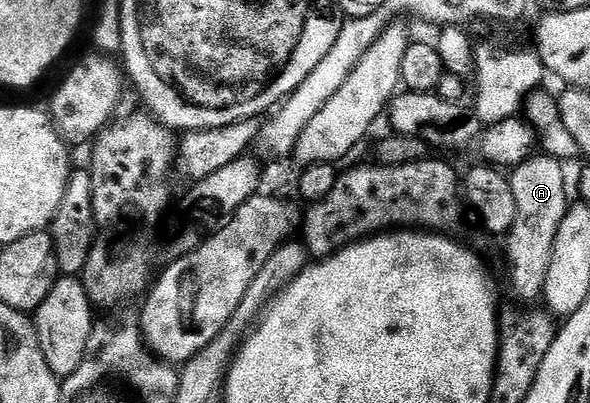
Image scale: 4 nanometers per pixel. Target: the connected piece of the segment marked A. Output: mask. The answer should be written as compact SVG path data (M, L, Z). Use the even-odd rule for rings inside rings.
M532 155L527 161L521 162L520 165L515 166L510 170L509 180L513 187L513 200L517 207L517 217L511 228L511 232L506 234L505 241L507 241L507 261L511 264L511 289L523 301L539 301L545 291L545 279L549 275L549 263L553 263L553 242L557 240L557 227L561 227L561 219L565 219L569 208L569 200L567 201L567 181L563 178L564 166L560 162L554 161L551 157L546 155Z

